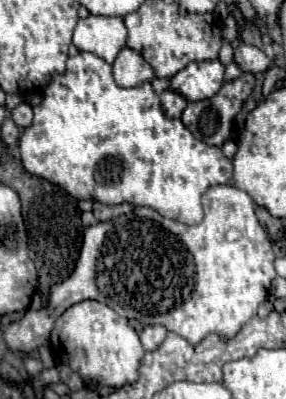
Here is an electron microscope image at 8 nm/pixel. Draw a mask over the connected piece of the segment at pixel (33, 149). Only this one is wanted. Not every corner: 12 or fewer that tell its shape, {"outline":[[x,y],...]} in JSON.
{"outline":[[93,53],[33,107],[23,167],[197,225],[233,163]]}

